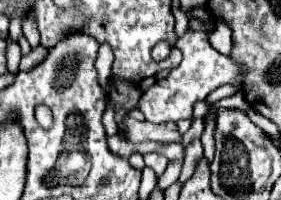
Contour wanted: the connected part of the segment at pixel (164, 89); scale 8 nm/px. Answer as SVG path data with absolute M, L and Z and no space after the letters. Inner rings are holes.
M188 29L178 41L176 47L182 51L184 59L182 63L168 73L168 77L156 81L148 91L142 93L138 101L138 109L144 113L146 121L152 123L166 123L166 121L180 121L180 119L192 119L194 103L204 101L214 89L218 89L224 83L232 83L236 87L242 85L242 71L240 67L226 55L220 55L214 47L208 43L206 31L192 31Z

